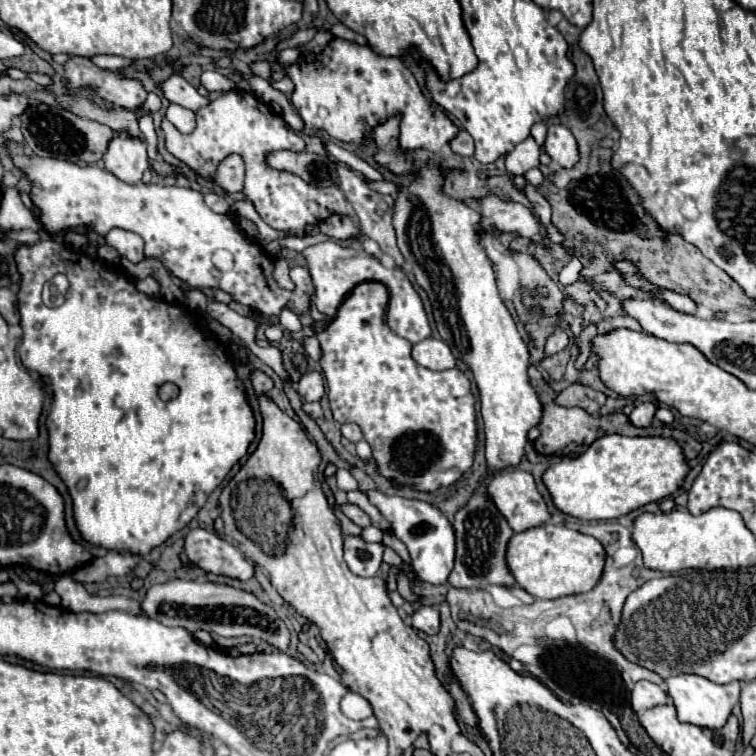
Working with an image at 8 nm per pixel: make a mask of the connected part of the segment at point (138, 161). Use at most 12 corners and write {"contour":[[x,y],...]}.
{"contour":[[126,135],[110,141],[106,171],[138,183],[150,167],[146,145]]}

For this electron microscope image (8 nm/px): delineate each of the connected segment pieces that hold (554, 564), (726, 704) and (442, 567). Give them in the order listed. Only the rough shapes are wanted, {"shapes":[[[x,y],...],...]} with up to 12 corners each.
{"shapes":[[[546,523],[514,533],[508,567],[538,599],[586,593],[606,551]],[[700,675],[668,679],[678,719],[708,729],[726,725],[742,685]],[[370,491],[368,499],[408,545],[414,571],[446,585],[454,529],[418,499]]]}

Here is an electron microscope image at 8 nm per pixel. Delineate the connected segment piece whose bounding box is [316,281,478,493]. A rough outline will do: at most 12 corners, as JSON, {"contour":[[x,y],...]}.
{"contour":[[356,285],[318,333],[332,415],[422,493],[474,461],[460,369],[418,365]]}

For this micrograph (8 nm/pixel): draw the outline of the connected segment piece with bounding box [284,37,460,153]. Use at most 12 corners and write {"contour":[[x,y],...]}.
{"contour":[[334,37],[284,67],[312,137],[404,151],[460,133],[400,59]]}

